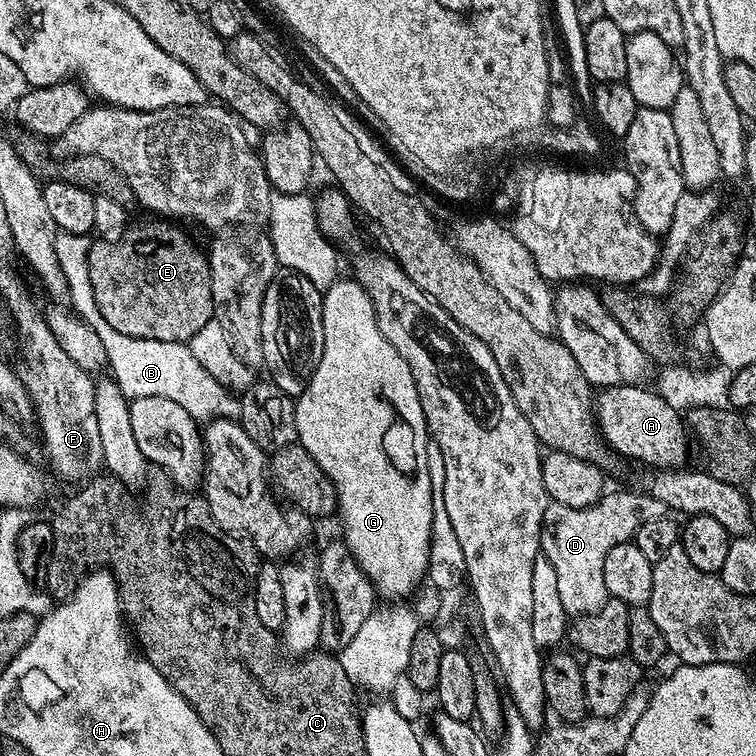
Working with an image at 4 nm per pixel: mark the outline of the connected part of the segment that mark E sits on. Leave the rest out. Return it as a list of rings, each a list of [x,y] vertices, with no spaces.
[[[148,218],[145,224],[133,223],[124,232],[124,236],[118,242],[111,244],[105,240],[97,239],[92,245],[88,255],[88,265],[90,266],[90,286],[94,286],[94,302],[96,311],[100,312],[106,322],[114,326],[121,334],[130,335],[133,339],[157,339],[158,342],[178,342],[185,343],[206,326],[214,318],[214,294],[212,293],[212,279],[210,278],[210,266],[205,249],[199,248],[186,233],[183,232],[179,223],[168,218]]]

